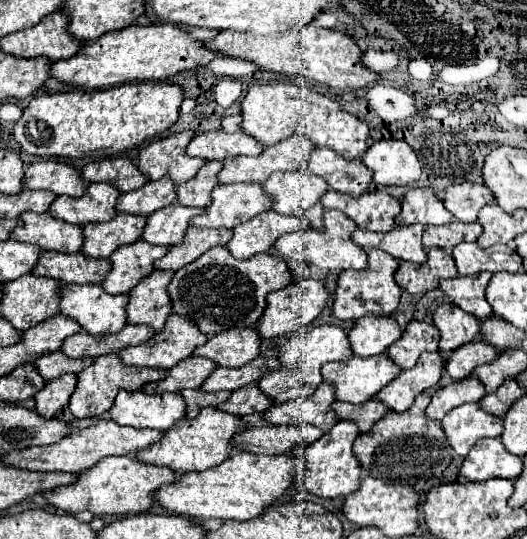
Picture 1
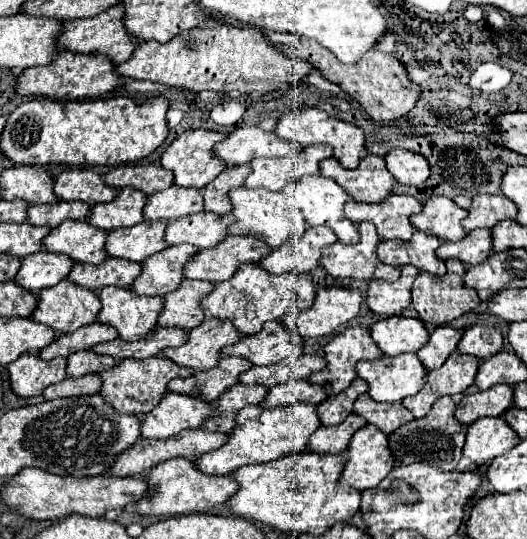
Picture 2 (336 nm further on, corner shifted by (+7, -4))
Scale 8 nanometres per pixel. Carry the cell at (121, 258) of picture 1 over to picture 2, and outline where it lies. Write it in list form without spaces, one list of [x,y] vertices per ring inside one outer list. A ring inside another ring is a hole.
[[[173,245],[165,251],[159,251],[141,263],[143,273],[131,285],[131,289],[139,295],[167,295],[179,289],[185,279],[185,265],[197,255],[201,249],[195,245]]]

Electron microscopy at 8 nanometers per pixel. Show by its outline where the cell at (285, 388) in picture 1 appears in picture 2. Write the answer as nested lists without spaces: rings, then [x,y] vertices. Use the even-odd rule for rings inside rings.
[[[349,327],[329,341],[329,345],[325,347],[325,359],[329,361],[329,365],[327,369],[313,373],[309,381],[325,387],[327,395],[337,395],[357,379],[355,365],[359,361],[381,357],[383,351],[371,339],[369,329]]]

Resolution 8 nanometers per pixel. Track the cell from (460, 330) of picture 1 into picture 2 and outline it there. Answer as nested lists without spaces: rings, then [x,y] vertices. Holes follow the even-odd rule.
[[[473,325],[465,329],[457,351],[469,353],[477,359],[489,359],[495,353],[499,353],[501,347],[503,347],[503,335],[495,327]]]

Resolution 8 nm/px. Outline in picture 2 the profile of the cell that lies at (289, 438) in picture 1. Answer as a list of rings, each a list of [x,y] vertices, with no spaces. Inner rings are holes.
[[[349,415],[341,425],[335,427],[319,427],[319,431],[315,431],[315,435],[311,435],[311,443],[307,447],[307,451],[315,451],[315,453],[343,453],[349,443],[351,437],[357,429],[361,429],[367,421],[359,415]]]

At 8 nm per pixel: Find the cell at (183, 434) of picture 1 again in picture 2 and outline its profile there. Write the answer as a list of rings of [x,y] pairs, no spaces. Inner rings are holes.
[[[293,403],[293,405],[281,405],[281,407],[245,407],[237,413],[237,425],[229,433],[229,441],[197,459],[197,467],[209,475],[229,475],[231,471],[259,461],[271,461],[279,459],[283,455],[295,455],[303,453],[307,449],[311,433],[315,433],[321,427],[321,419],[317,417],[317,411],[313,405],[307,403]]]

